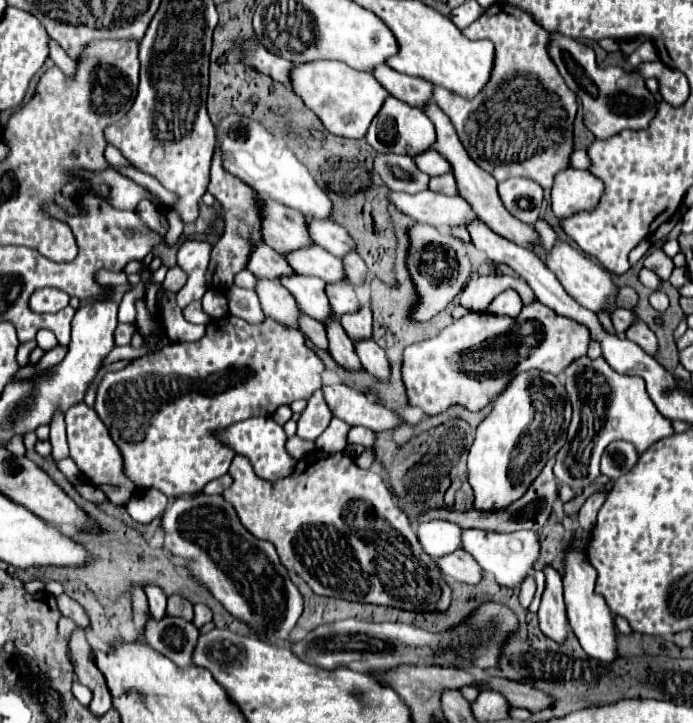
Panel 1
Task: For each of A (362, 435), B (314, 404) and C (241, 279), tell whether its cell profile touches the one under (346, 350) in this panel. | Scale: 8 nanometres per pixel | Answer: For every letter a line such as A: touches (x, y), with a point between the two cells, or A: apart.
A: apart
B: apart
C: apart

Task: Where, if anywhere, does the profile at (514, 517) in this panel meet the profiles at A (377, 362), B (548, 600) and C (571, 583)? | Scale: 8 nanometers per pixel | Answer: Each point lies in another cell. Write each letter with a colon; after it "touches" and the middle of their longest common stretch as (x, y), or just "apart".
A: apart
B: apart
C: apart

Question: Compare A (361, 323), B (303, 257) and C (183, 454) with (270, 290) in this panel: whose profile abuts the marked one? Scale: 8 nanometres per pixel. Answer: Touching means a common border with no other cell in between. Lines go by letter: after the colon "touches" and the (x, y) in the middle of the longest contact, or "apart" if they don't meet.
A: apart
B: apart
C: touches (280, 322)

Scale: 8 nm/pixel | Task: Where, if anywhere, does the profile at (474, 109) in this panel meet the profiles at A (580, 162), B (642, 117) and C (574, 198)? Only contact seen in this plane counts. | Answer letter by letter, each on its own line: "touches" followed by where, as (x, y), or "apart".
A: touches (569, 158)
B: touches (558, 70)
C: touches (556, 174)

